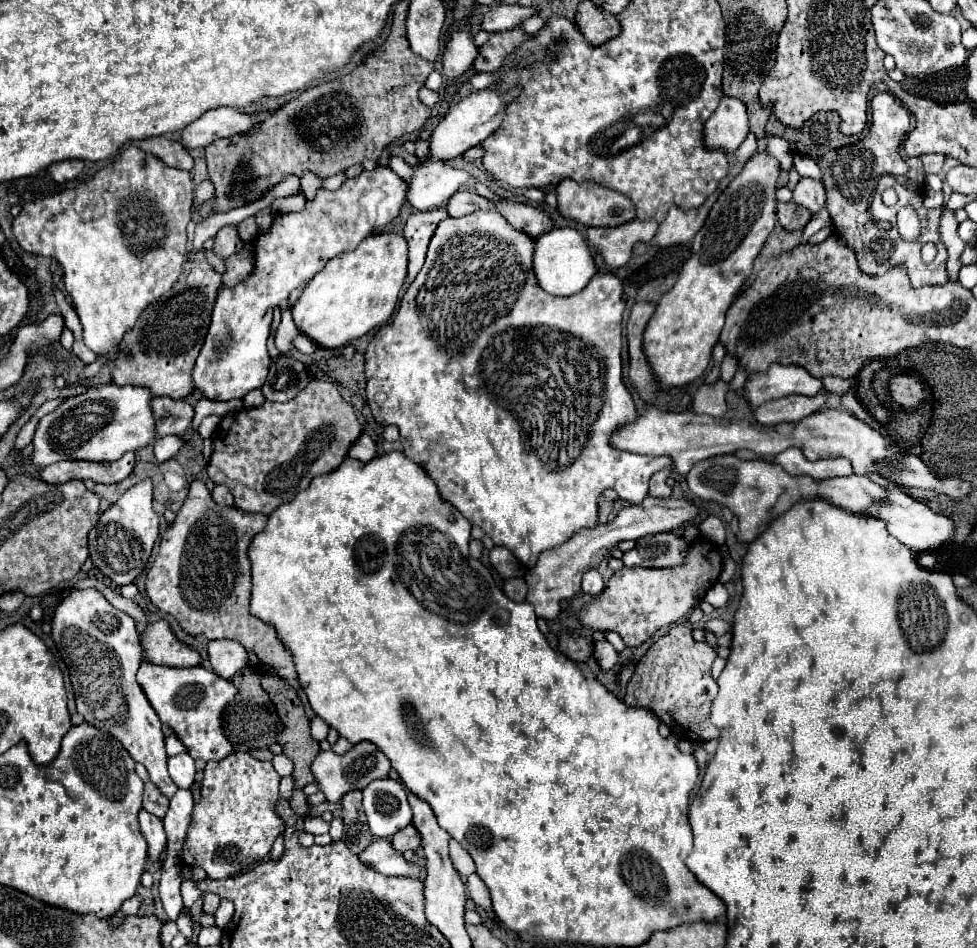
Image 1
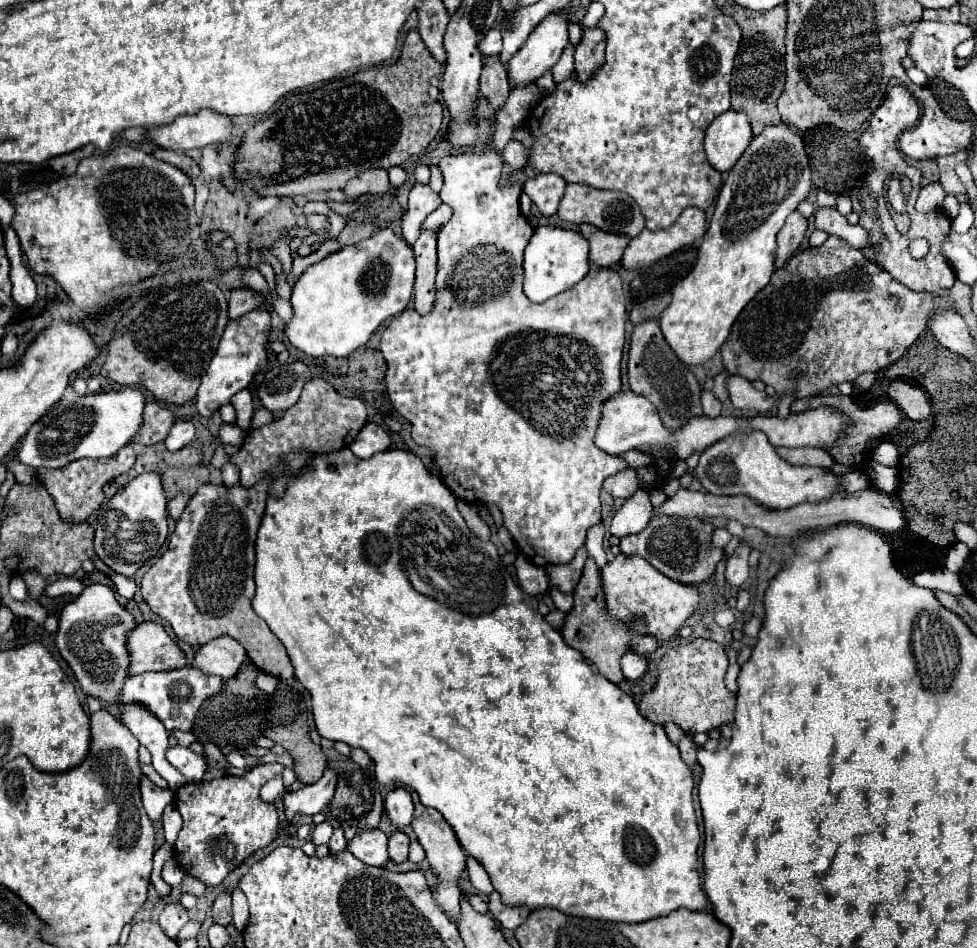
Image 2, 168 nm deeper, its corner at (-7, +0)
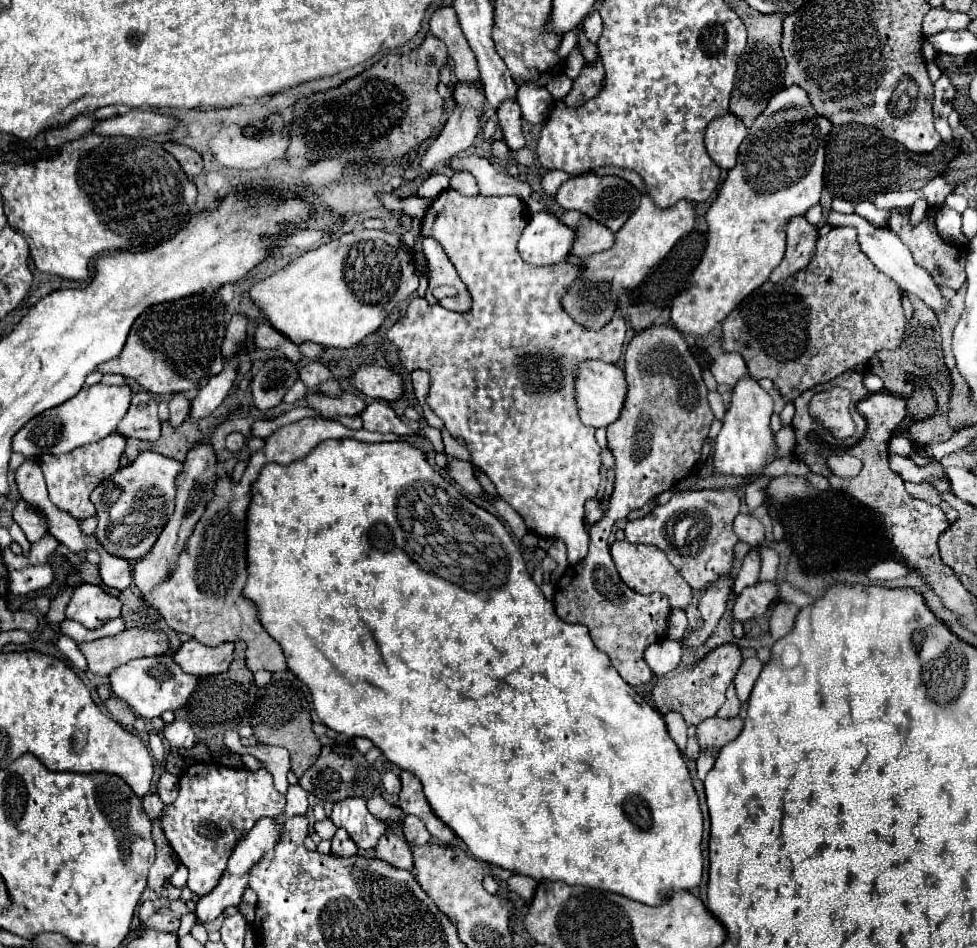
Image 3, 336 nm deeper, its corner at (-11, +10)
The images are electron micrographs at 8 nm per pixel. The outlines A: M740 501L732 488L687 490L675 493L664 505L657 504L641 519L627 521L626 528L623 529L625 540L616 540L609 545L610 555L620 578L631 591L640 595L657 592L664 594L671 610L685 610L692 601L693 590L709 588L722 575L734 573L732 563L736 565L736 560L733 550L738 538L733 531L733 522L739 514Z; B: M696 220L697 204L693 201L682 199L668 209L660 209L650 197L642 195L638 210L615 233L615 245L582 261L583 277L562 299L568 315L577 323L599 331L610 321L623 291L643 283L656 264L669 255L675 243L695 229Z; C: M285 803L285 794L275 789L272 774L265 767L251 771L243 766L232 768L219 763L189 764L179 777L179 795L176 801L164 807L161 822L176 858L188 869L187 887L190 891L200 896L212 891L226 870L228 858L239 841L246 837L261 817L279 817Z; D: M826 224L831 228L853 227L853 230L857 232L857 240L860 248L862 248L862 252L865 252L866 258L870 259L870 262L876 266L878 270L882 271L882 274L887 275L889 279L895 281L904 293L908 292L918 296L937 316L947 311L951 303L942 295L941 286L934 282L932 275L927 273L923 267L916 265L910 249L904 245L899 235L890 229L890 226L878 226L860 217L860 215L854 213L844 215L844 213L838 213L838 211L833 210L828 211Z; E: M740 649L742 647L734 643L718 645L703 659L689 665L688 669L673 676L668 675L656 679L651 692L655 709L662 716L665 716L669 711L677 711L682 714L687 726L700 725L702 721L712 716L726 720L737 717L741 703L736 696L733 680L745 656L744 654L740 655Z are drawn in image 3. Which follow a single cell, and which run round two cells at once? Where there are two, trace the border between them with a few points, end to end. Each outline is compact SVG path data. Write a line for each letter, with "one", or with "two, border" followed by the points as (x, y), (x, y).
A: two, border (624, 540), (656, 546), (692, 590)
B: one
C: one
D: one
E: two, border (732, 684), (728, 687), (725, 693), (725, 700), (715, 715)

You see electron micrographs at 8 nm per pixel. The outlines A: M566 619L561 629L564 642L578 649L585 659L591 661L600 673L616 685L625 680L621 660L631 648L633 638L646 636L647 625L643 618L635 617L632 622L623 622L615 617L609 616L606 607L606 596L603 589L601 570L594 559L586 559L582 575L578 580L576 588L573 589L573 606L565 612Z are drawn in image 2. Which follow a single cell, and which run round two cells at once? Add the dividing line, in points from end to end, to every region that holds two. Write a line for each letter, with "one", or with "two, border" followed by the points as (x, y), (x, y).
A: one

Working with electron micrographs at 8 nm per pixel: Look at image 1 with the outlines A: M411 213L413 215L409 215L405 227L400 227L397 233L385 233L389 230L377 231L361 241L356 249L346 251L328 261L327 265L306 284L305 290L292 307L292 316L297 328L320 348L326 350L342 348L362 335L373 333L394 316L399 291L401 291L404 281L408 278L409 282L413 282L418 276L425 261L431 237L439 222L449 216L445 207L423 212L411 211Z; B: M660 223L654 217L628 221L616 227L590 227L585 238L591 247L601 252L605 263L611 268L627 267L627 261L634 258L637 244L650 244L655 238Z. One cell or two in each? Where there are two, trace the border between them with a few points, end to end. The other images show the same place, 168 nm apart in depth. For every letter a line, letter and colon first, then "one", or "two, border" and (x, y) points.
A: two, border (400, 230), (407, 244), (408, 277)
B: one

